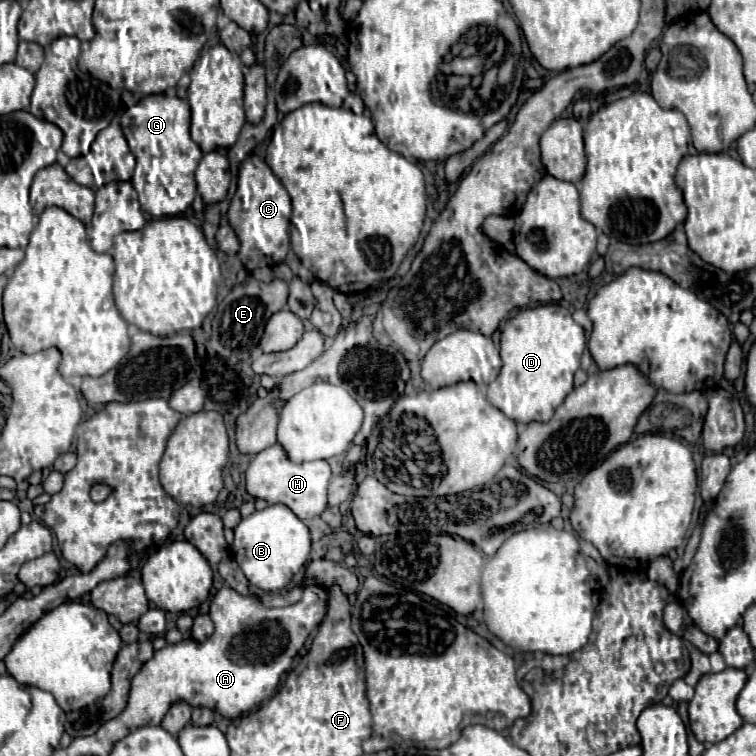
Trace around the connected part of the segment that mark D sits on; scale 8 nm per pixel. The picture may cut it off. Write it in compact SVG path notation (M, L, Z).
M548 303L520 311L516 317L508 319L502 331L502 371L496 381L488 385L488 401L518 425L550 421L552 413L574 389L572 377L580 367L580 355L584 349L584 329L574 323L570 311L562 305Z

